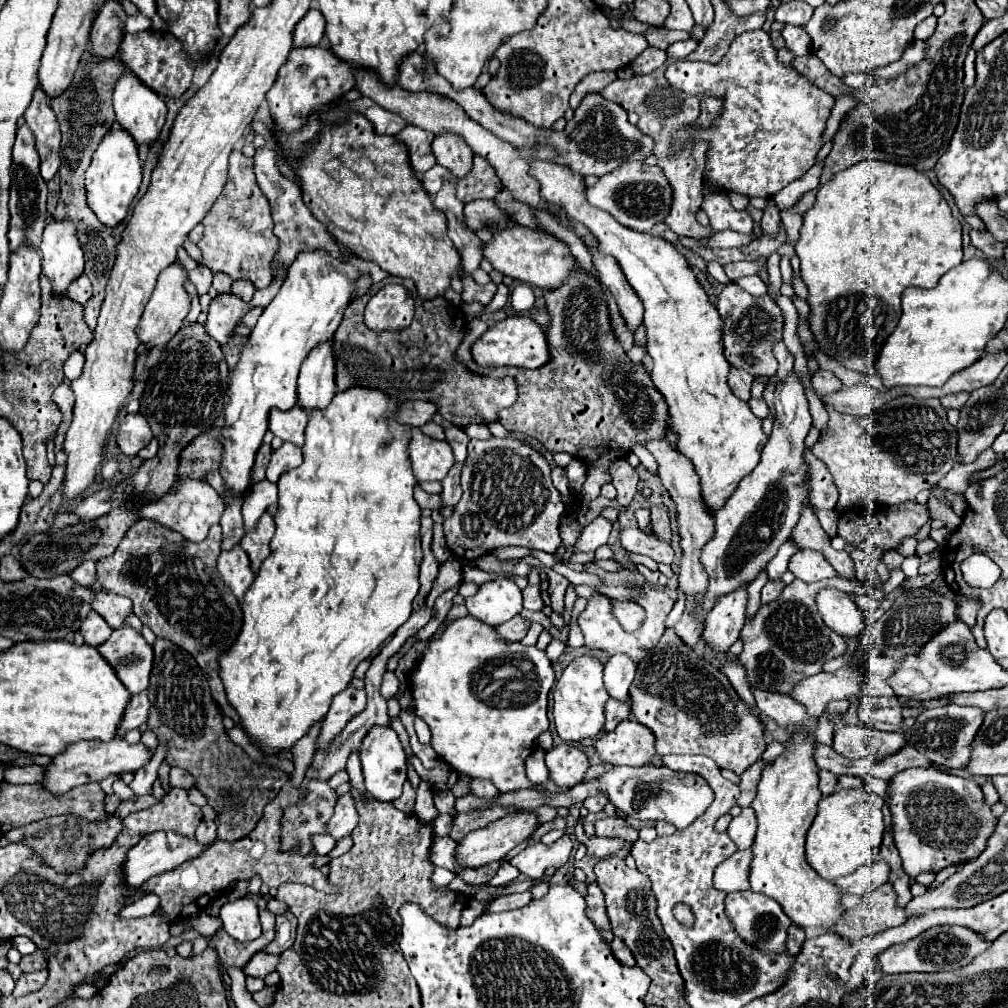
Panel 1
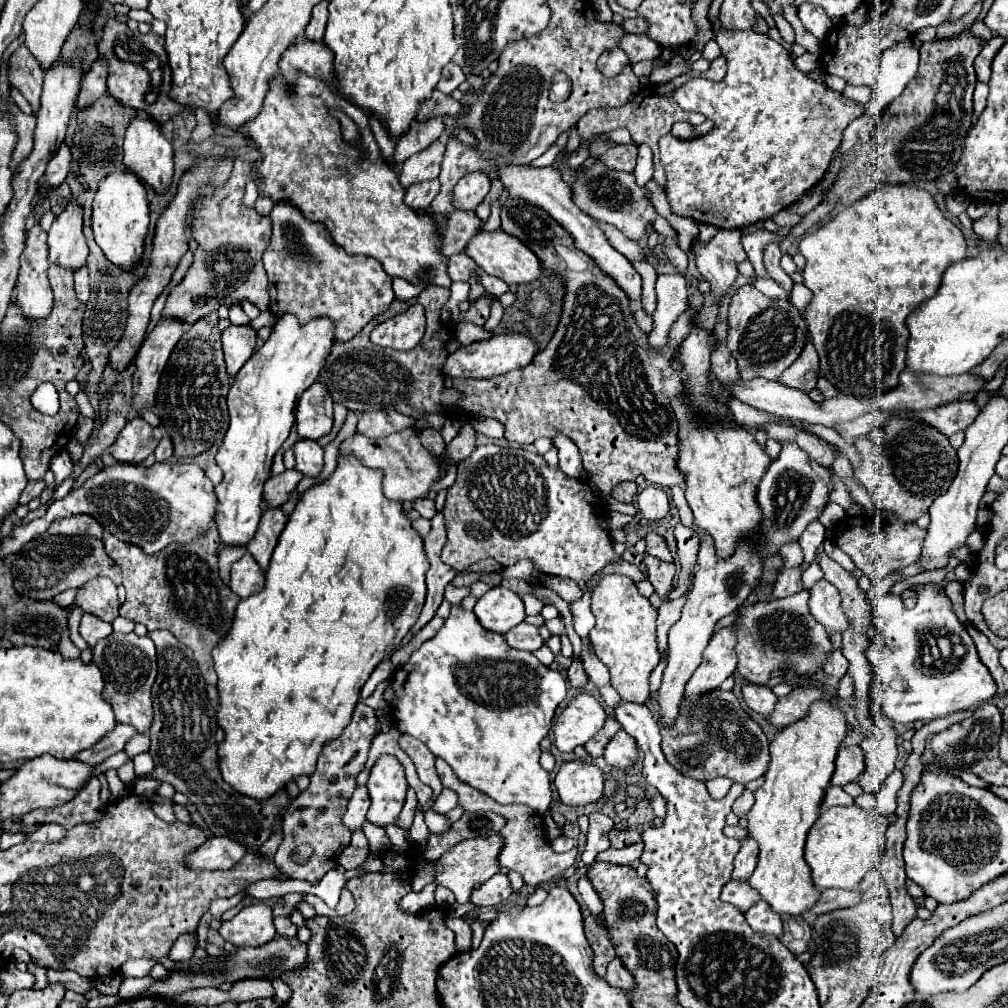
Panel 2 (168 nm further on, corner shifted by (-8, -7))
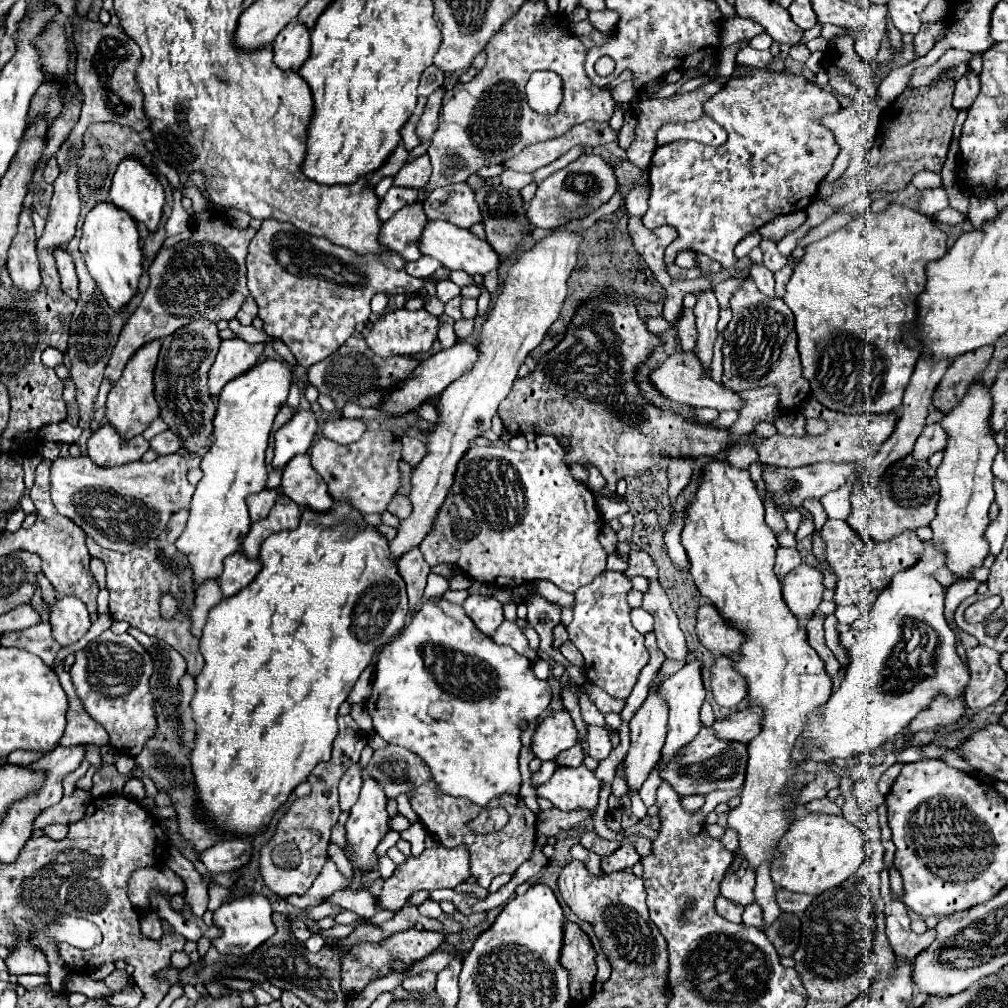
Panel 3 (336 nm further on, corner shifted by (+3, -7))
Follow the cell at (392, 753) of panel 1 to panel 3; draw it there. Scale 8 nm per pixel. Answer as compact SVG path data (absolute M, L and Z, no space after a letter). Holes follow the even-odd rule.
M365 777L365 783L363 783L361 793L359 793L359 799L351 807L349 819L345 823L345 839L347 839L345 849L351 851L351 863L361 873L373 871L377 867L377 863L379 863L379 857L377 857L375 849L377 849L379 841L385 837L385 833L389 831L389 827L387 827L389 815L385 811L385 805L387 805L387 797L383 795L383 789L379 787L379 783L375 783L371 777Z

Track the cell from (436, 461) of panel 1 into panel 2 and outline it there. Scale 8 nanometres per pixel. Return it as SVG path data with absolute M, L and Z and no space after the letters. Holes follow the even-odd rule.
M416 429L400 431L382 439L368 439L356 433L340 445L340 453L352 453L352 451L368 467L384 469L384 493L392 501L416 501L424 497L432 489L432 485L438 483L440 479L438 455L422 447L420 435Z

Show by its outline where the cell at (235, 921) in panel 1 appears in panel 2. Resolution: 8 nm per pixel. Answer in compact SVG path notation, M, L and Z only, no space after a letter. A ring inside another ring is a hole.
M252 903L230 921L224 921L220 927L220 935L238 947L250 945L260 947L276 937L276 929L272 923L272 909L266 903Z

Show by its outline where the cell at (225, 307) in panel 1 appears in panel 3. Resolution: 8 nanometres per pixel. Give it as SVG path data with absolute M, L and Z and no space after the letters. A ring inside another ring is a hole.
M227 339L221 343L221 349L217 353L217 359L209 371L209 393L211 399L217 401L219 393L223 391L223 387L247 373L251 367L255 367L255 363L259 361L259 357L263 355L263 345L249 345L243 339Z

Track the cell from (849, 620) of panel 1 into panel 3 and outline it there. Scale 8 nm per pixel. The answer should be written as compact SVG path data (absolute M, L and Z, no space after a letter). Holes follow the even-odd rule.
M799 565L795 571L781 579L783 599L795 617L809 619L817 611L821 595L825 591L821 581L821 571L809 565Z

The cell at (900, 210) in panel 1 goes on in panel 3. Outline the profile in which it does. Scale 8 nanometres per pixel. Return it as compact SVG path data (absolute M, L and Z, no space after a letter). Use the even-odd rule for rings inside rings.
M895 203L881 215L863 213L847 227L807 247L785 287L783 301L795 315L803 377L811 383L811 395L821 405L839 413L877 415L891 413L901 405L903 391L921 355L919 349L903 343L903 333L915 327L915 303L925 291L925 265L945 255L945 241L947 235L929 217Z

